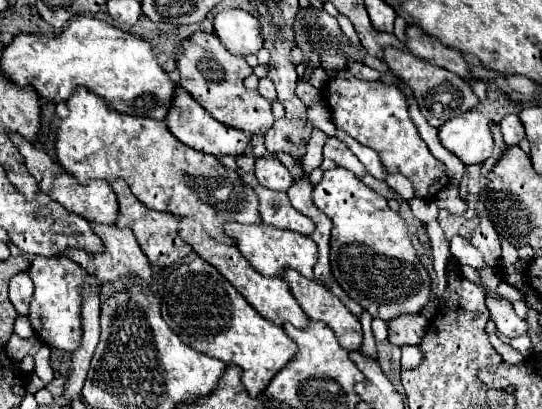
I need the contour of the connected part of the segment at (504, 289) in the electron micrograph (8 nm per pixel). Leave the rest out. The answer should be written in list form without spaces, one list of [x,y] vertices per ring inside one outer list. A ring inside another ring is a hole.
[[[502,282],[502,284],[499,285],[498,293],[511,303],[516,302],[516,300],[524,300],[522,292],[520,292],[517,288],[508,284],[507,282]]]

